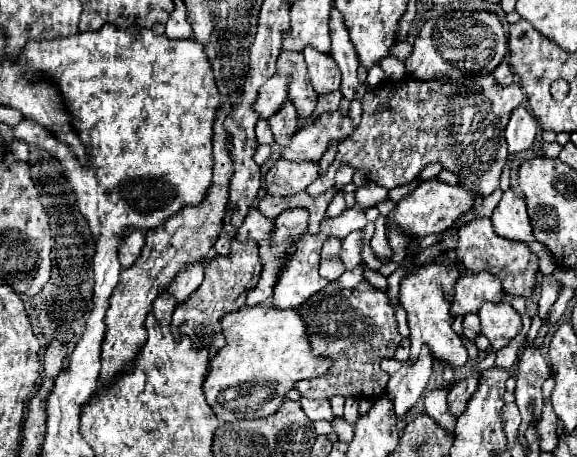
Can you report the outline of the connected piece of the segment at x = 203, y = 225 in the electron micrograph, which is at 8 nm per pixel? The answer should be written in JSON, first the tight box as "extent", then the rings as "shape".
{"extent":[100,113,234,385],"shape":[[[216,113],[214,137],[212,137],[214,177],[202,205],[192,205],[192,207],[186,205],[186,209],[178,211],[174,217],[168,217],[162,225],[154,227],[152,231],[146,231],[146,243],[142,247],[142,253],[138,255],[132,267],[122,269],[120,273],[120,283],[112,291],[110,309],[106,313],[106,335],[102,343],[102,371],[100,371],[102,385],[114,379],[122,369],[128,369],[140,345],[144,345],[146,341],[144,321],[160,289],[170,285],[176,271],[180,271],[184,265],[194,263],[194,261],[204,261],[208,251],[212,249],[214,239],[218,237],[222,229],[222,217],[224,217],[226,201],[228,201],[228,183],[234,171],[230,147],[228,147],[230,135],[224,131],[224,119],[226,119],[226,113]]]}

